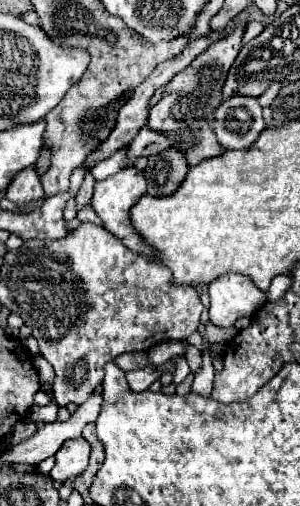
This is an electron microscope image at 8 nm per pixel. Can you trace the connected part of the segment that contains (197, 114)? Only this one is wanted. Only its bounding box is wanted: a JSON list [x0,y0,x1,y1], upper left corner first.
[148,20,246,166]

